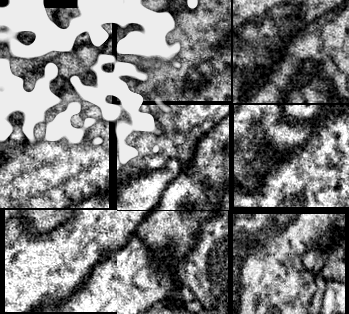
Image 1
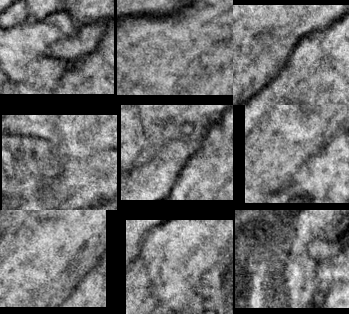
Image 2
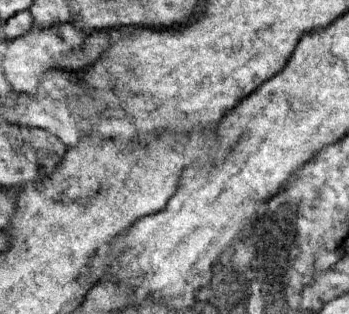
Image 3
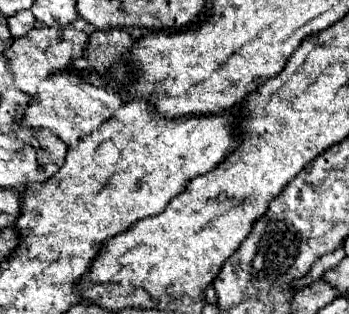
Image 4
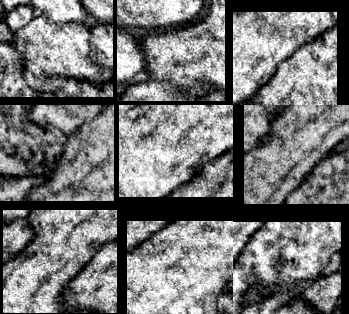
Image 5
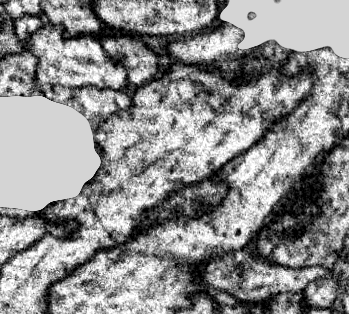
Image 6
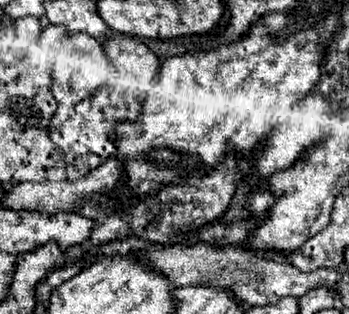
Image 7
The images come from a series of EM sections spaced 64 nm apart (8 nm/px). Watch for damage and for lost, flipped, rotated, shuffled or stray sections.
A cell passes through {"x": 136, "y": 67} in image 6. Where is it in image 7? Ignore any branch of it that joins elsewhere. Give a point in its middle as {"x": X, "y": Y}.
{"x": 139, "y": 66}

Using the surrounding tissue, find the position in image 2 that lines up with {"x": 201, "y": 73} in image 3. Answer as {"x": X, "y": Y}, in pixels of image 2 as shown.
{"x": 200, "y": 63}

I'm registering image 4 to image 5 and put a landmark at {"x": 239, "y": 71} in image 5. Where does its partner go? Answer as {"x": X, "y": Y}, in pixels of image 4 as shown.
{"x": 252, "y": 59}

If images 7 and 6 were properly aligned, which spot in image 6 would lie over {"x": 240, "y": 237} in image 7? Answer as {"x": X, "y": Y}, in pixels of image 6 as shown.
{"x": 235, "y": 236}

